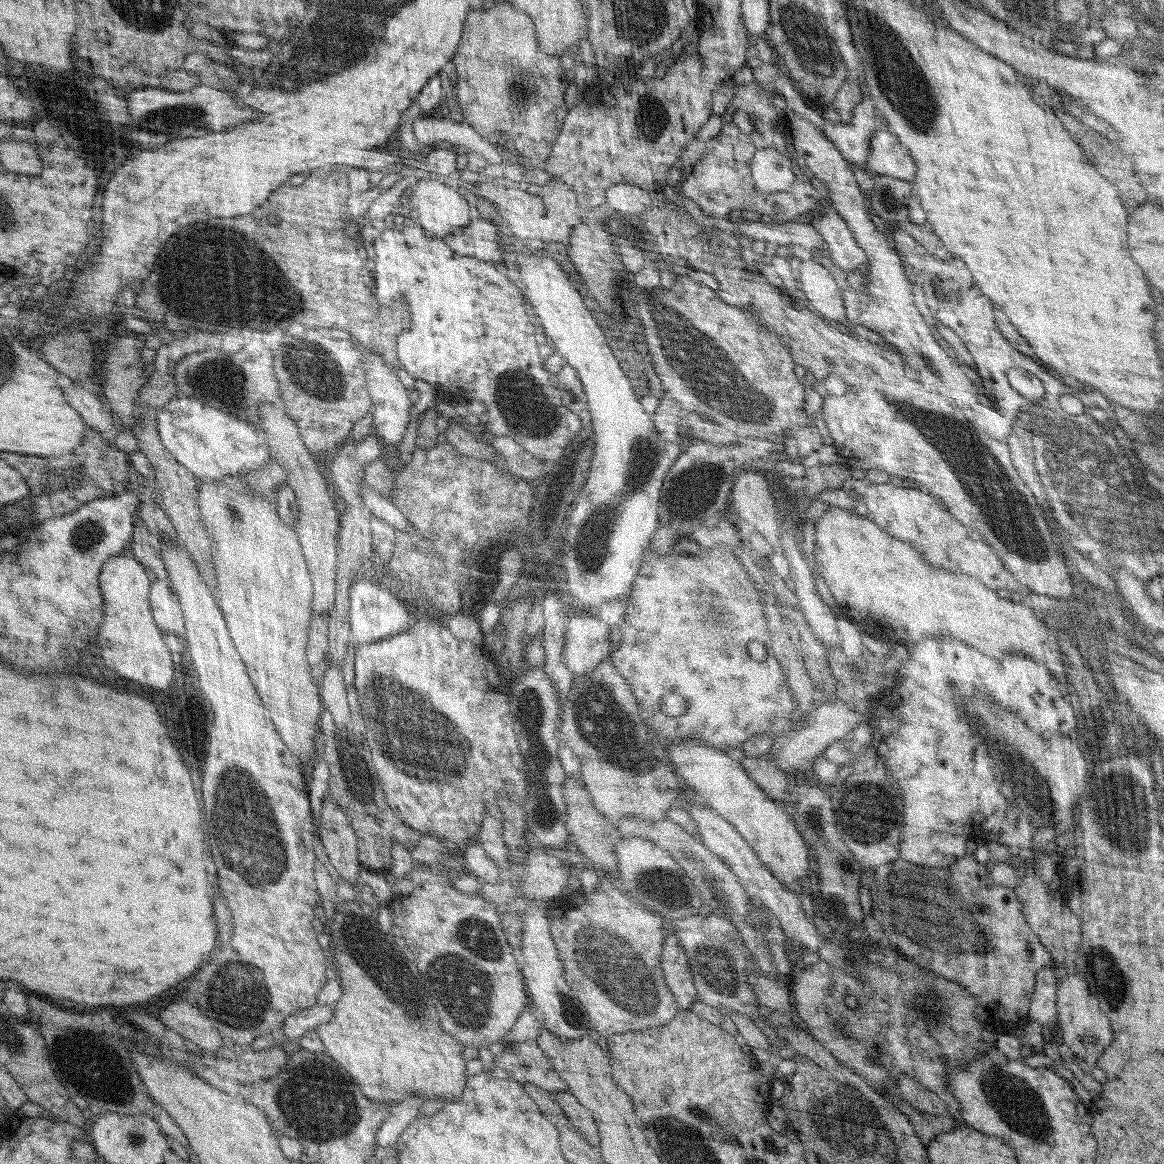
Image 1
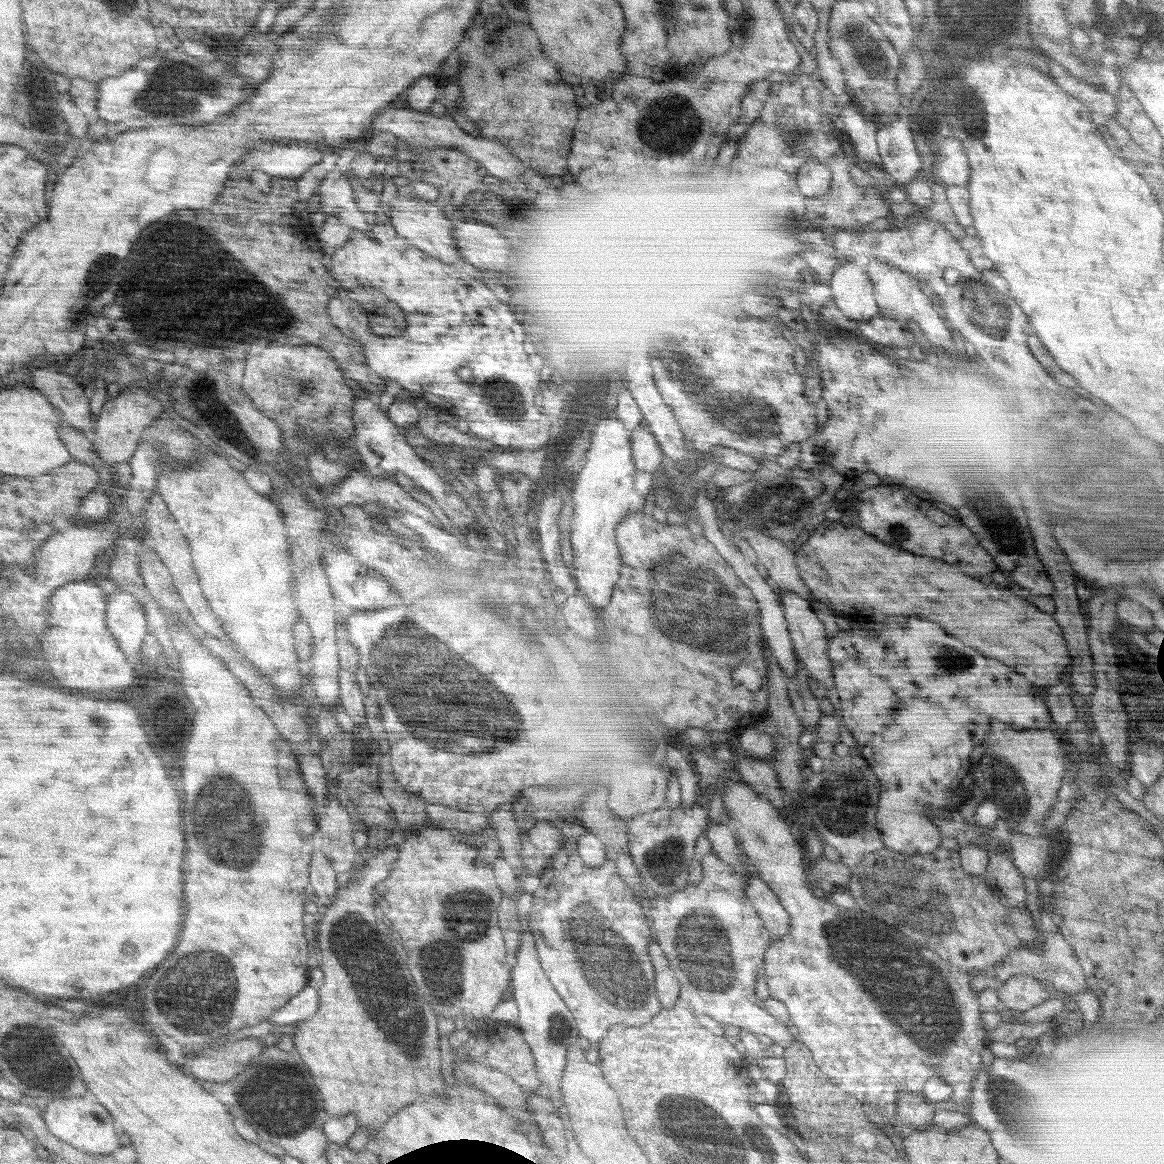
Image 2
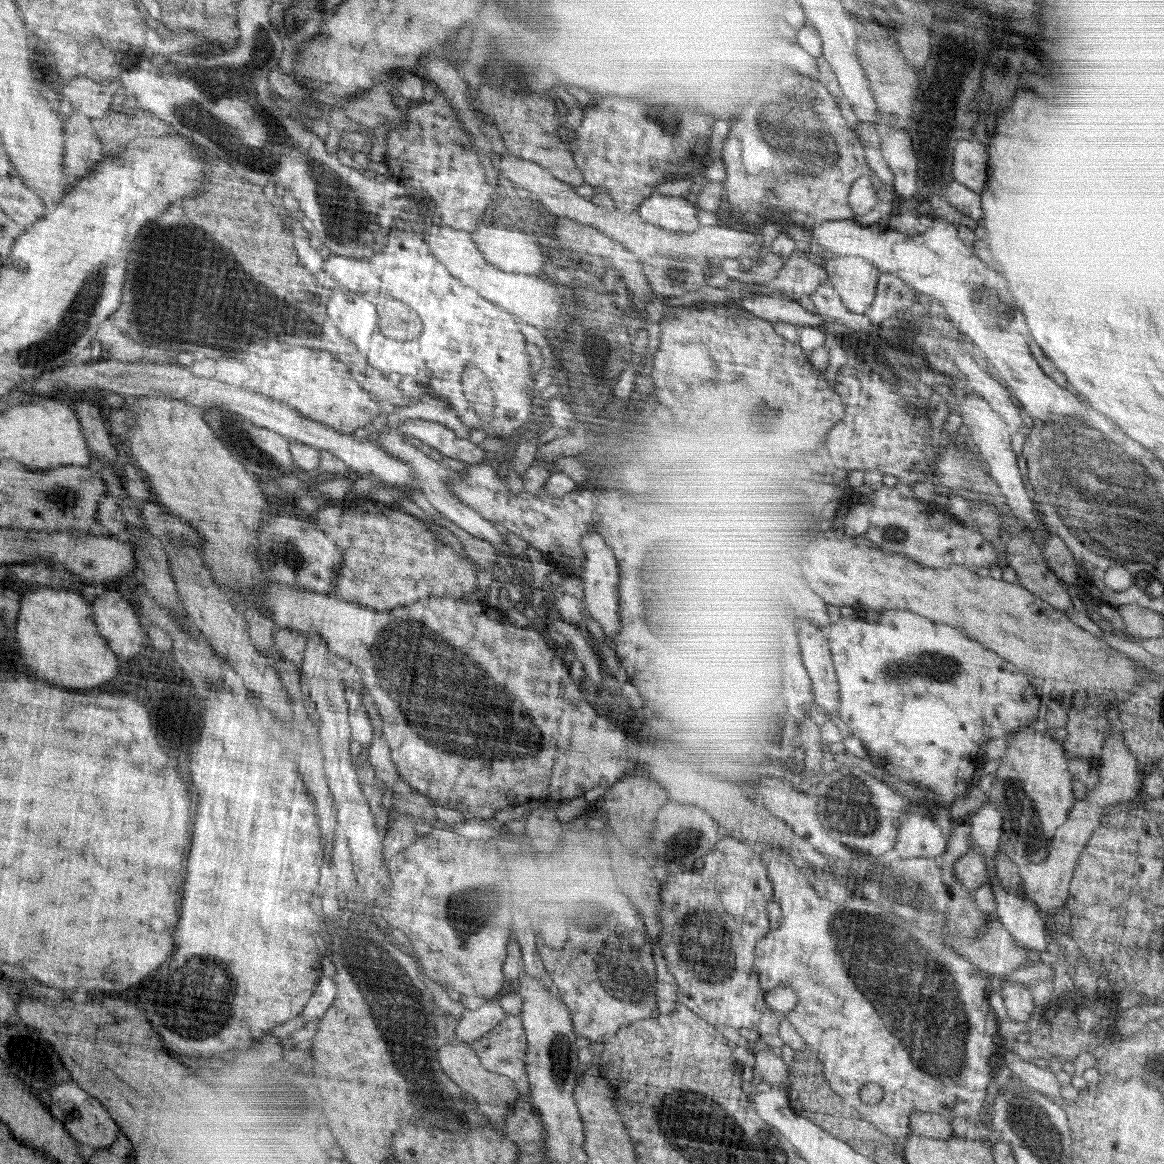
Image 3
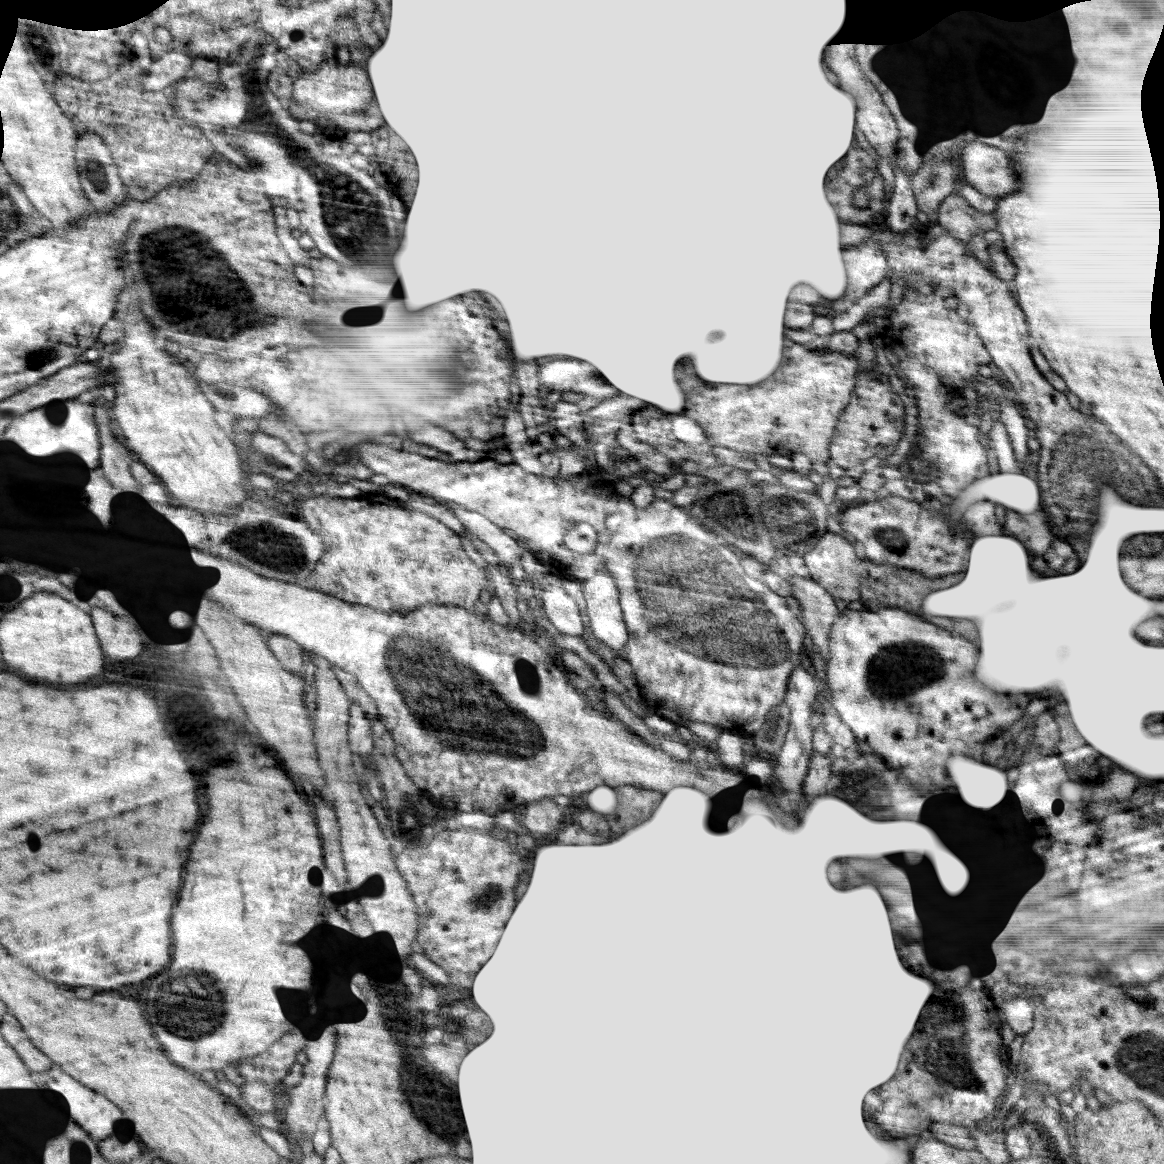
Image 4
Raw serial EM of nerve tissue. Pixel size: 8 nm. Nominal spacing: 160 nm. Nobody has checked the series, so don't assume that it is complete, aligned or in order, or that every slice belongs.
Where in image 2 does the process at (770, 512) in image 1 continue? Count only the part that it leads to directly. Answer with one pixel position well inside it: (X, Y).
(780, 562)

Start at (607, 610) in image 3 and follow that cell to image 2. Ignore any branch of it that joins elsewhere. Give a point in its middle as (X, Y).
(609, 487)

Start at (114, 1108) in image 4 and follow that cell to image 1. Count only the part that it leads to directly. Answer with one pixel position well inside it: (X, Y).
(133, 1145)

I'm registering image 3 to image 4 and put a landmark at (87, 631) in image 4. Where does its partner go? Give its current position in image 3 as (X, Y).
(87, 631)

